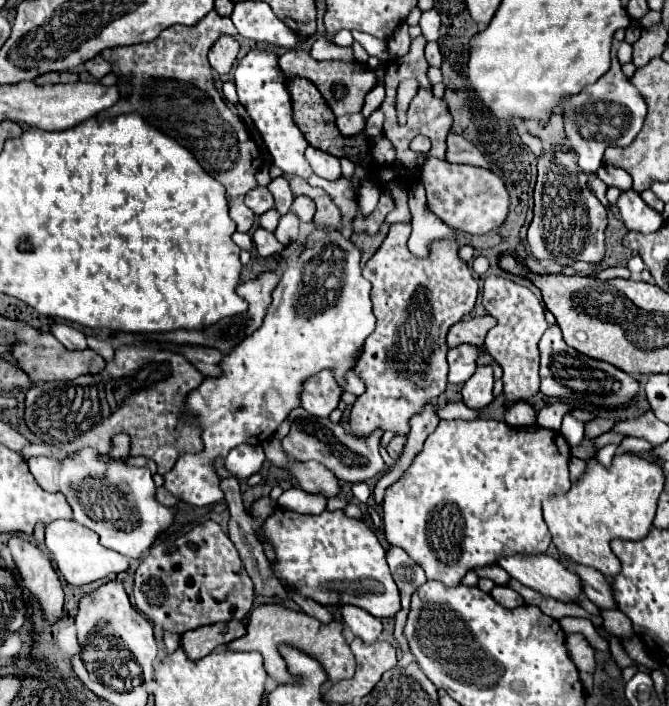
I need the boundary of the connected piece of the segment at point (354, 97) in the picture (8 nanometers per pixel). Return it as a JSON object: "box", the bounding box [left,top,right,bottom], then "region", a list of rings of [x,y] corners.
{"box":[279,49,377,117],"region":[[[291,49],[285,55],[279,57],[279,67],[287,75],[301,75],[313,81],[313,85],[319,89],[335,117],[339,115],[349,115],[349,113],[359,113],[363,107],[363,99],[367,91],[371,91],[377,83],[373,69],[361,63],[343,63],[343,61],[315,61],[307,51],[297,51]]]}

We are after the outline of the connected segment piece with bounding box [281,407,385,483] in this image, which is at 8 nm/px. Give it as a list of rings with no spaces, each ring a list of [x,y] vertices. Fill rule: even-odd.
[[[301,407],[293,409],[287,417],[287,421],[291,423],[291,431],[281,441],[281,445],[291,457],[295,457],[299,461],[315,459],[315,461],[323,463],[337,479],[349,481],[349,483],[367,481],[385,471],[385,461],[381,459],[381,453],[379,453],[379,439],[383,433],[377,431],[367,439],[359,439],[359,437],[347,433],[341,425],[333,425],[329,419],[311,417]]]

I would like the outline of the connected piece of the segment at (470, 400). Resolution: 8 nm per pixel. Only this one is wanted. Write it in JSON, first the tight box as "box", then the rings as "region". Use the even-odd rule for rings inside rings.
{"box":[463,367,493,409],"region":[[[479,367],[475,375],[463,385],[463,401],[469,409],[483,409],[493,401],[493,371]]]}

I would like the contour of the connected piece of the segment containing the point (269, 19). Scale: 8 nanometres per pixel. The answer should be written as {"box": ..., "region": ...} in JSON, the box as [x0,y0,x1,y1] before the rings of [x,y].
{"box":[231,1,301,47],"region":[[[257,1],[235,3],[231,19],[239,35],[251,37],[253,41],[263,41],[269,45],[287,45],[287,47],[301,45],[301,39],[275,17],[275,13],[267,3]]]}

